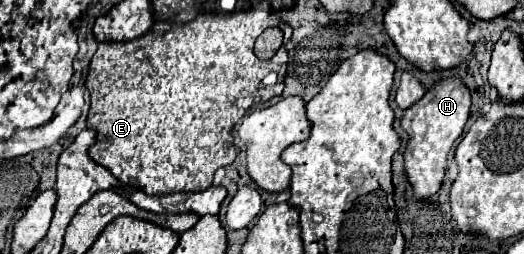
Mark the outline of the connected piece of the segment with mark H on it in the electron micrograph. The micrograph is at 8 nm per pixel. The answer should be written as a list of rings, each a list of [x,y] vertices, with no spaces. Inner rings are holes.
[[[449,77],[429,89],[413,107],[403,113],[401,127],[409,135],[407,151],[405,151],[405,175],[413,187],[413,195],[419,201],[427,201],[433,197],[443,183],[447,169],[447,155],[453,143],[461,137],[465,123],[469,119],[471,95],[463,85],[461,77]]]

